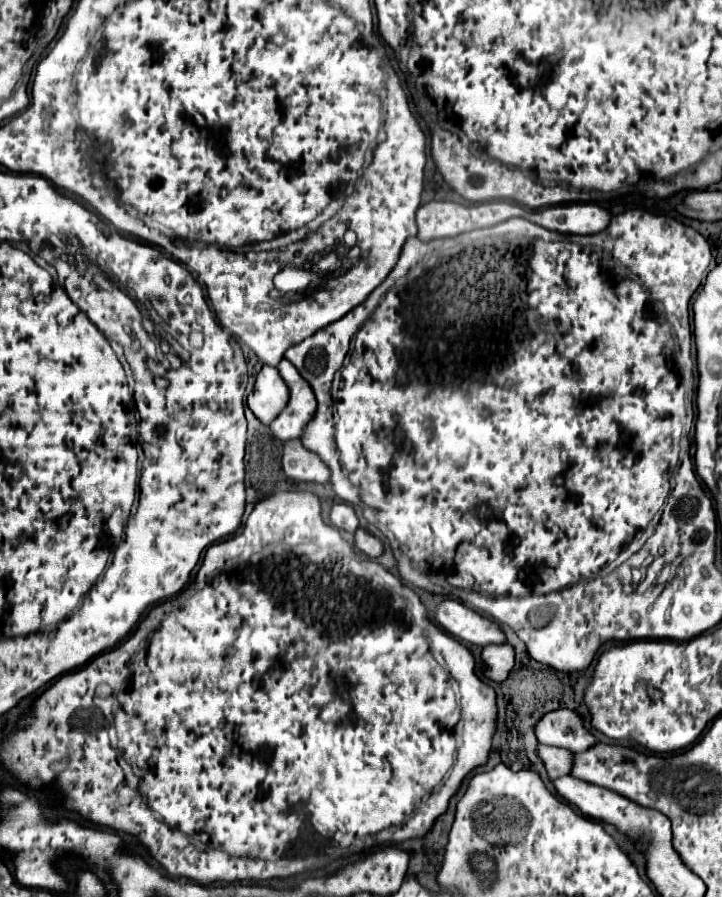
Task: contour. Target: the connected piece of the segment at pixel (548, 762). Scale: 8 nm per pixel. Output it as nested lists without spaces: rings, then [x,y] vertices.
[[[538,743],[536,755],[542,759],[542,763],[544,763],[550,779],[556,779],[556,777],[562,777],[562,775],[568,775],[568,773],[570,773],[572,753],[570,753],[568,749],[548,747],[548,745]]]

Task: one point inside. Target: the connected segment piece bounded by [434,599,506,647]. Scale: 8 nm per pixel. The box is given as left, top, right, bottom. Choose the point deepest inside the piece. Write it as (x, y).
(467, 625)

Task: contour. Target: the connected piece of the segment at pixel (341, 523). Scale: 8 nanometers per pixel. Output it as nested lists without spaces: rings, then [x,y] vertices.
[[[338,503],[330,511],[330,523],[338,529],[344,529],[348,533],[354,533],[358,529],[358,517],[354,509],[348,503]]]

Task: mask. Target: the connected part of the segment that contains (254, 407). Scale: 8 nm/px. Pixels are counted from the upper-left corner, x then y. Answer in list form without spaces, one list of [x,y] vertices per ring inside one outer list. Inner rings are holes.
[[[264,365],[256,377],[254,391],[248,395],[250,411],[268,425],[288,403],[288,387],[276,367]]]

